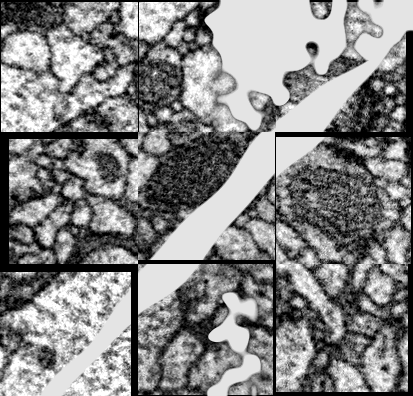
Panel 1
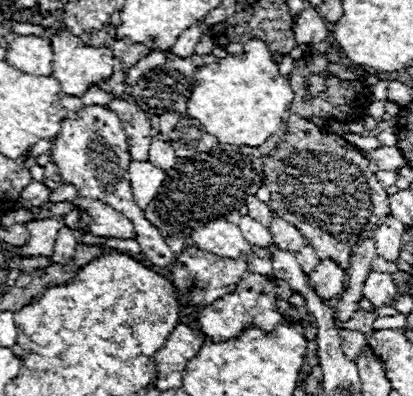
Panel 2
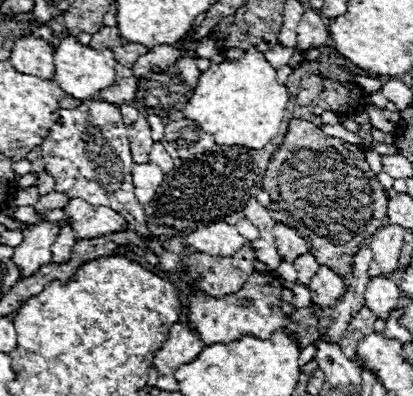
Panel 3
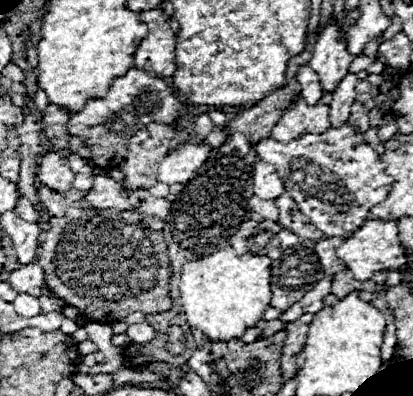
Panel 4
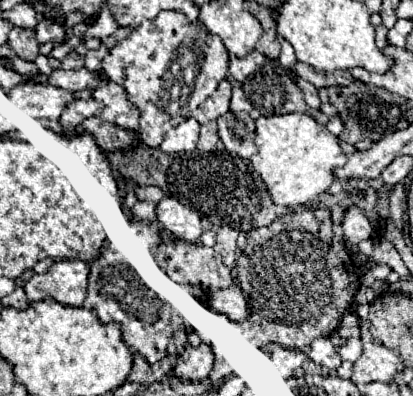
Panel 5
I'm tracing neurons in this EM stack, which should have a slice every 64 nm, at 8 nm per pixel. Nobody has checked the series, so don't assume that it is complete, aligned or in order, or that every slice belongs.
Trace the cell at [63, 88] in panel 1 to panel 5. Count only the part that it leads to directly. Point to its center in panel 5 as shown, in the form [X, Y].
[240, 32]

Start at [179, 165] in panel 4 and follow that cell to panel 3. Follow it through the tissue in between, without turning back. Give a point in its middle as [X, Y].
[219, 239]

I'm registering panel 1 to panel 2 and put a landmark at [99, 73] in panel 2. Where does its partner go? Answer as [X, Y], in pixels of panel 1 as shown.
[96, 71]

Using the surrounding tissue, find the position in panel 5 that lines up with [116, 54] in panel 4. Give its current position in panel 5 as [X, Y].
[80, 319]

